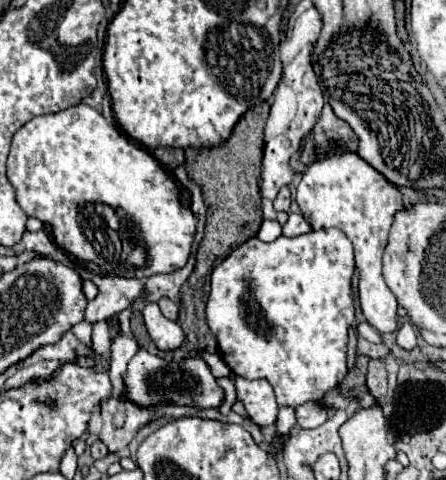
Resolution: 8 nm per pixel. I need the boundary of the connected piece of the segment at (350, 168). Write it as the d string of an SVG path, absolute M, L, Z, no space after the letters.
M336 140L332 148L342 148L338 154L330 154L314 160L306 166L302 182L298 184L296 202L314 230L338 228L342 230L352 246L358 268L358 300L366 320L380 332L394 332L398 328L398 300L386 286L382 276L382 256L386 238L394 216L404 210L404 198L398 186L388 182L376 168L372 168L358 152L340 146Z

